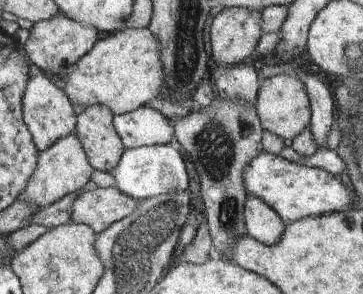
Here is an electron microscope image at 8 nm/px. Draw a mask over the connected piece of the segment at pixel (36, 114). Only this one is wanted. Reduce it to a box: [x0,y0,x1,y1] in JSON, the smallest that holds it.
[23,68,76,152]

